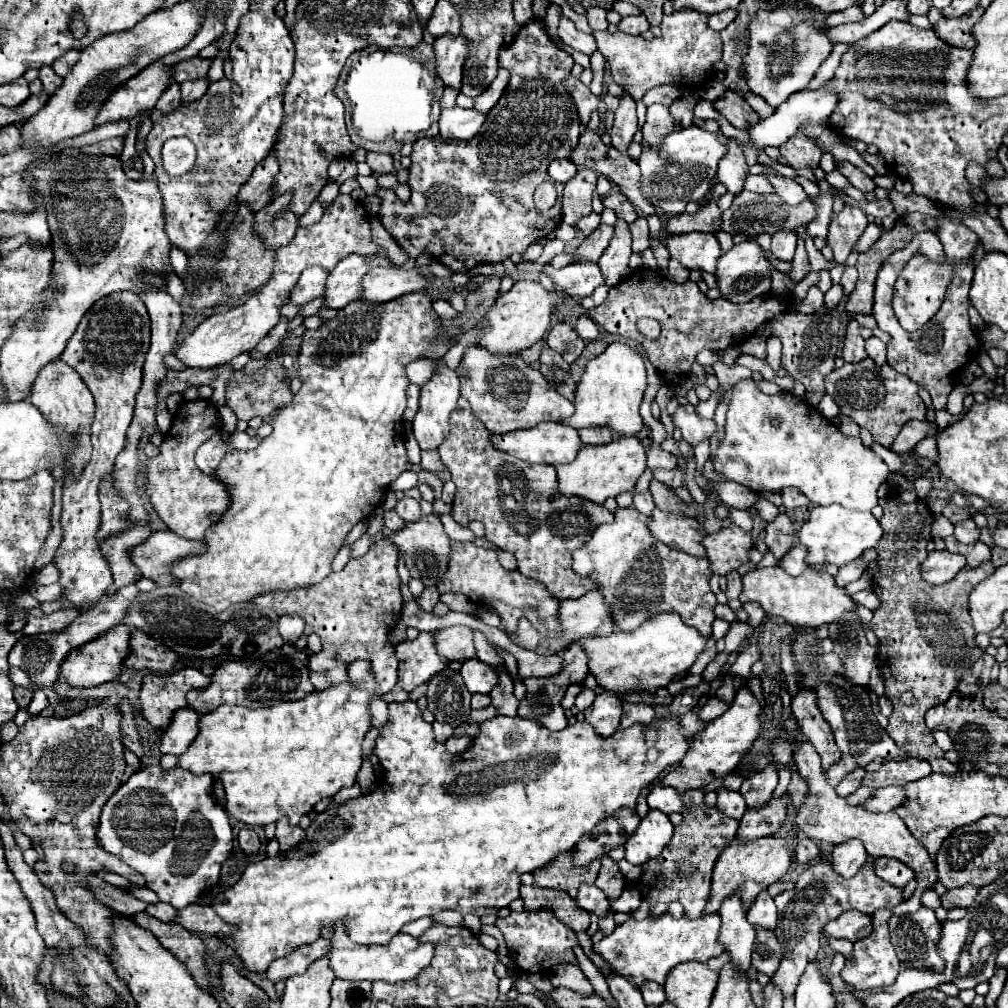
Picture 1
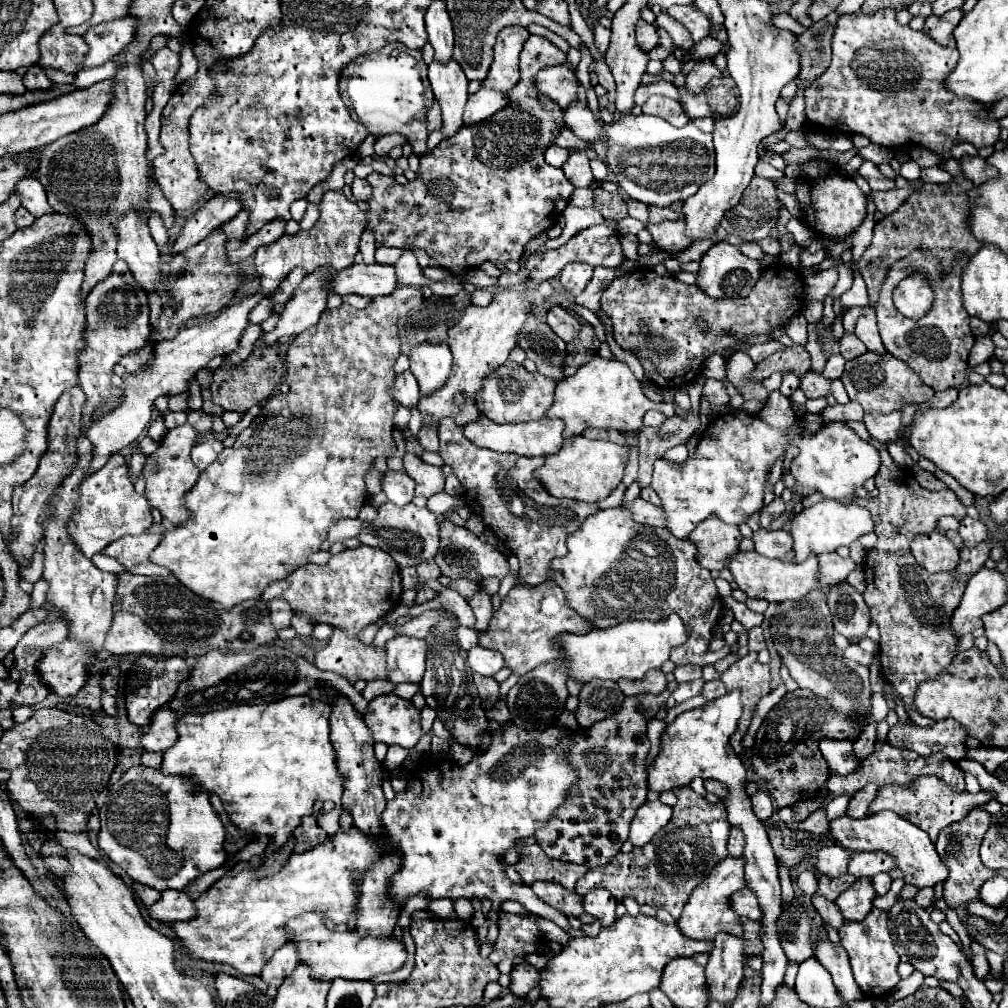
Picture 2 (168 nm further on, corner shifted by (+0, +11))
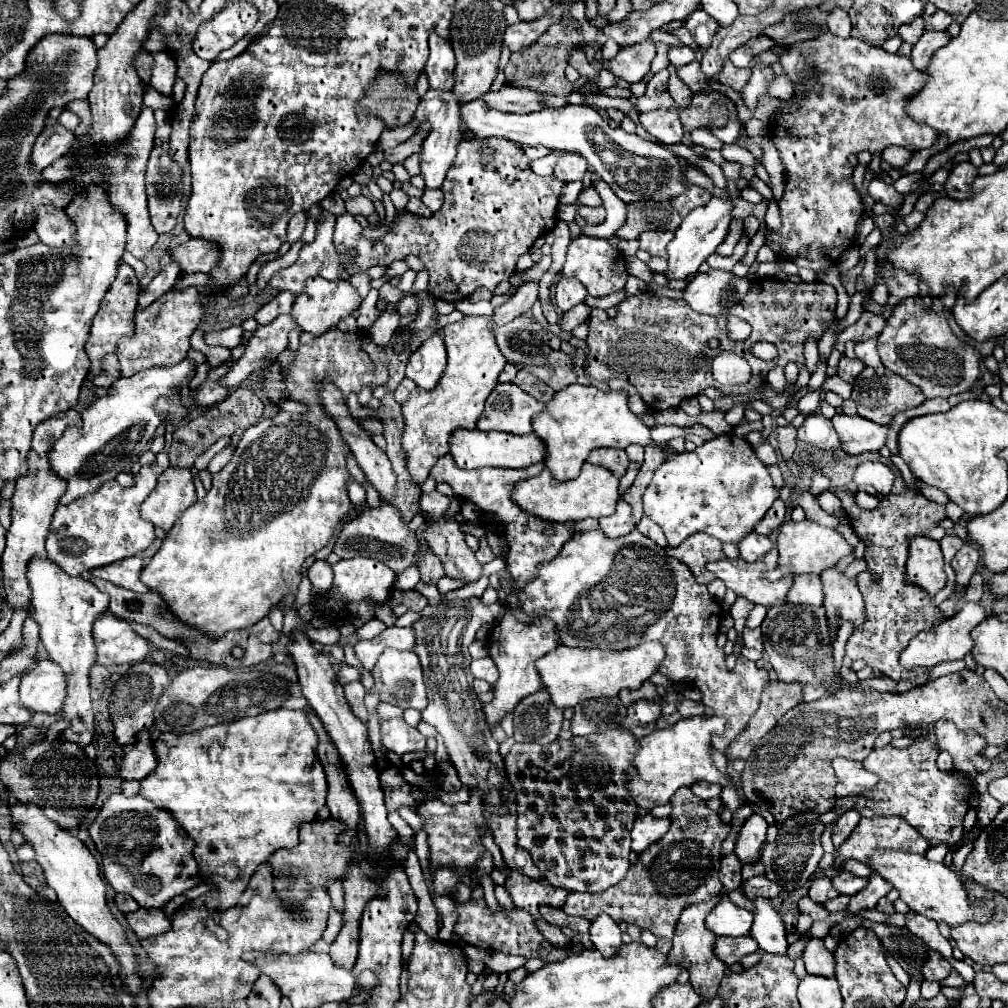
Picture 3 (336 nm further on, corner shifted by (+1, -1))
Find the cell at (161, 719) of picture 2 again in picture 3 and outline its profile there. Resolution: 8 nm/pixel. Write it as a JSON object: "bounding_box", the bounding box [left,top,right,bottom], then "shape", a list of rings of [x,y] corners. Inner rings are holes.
{"bounding_box":[119,732,157,780],"shape":[[[141,732],[137,742],[125,754],[119,776],[123,780],[143,780],[147,774],[151,774],[151,770],[155,770],[155,766],[157,758],[153,752],[153,740],[149,732]]]}

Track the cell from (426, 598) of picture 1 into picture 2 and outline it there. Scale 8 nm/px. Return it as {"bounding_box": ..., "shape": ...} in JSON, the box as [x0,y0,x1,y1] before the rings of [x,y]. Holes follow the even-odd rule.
{"bounding_box":[416,558,440,582],"shape":[[[430,558],[430,560],[422,562],[416,570],[418,570],[418,578],[420,578],[420,582],[436,580],[436,578],[440,576],[440,568],[438,568],[438,564],[434,562],[434,558]]]}

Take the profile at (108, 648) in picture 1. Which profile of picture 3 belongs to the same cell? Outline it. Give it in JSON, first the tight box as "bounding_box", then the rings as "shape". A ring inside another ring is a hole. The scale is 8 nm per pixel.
{"bounding_box":[19,660,67,712],"shape":[[[41,660],[31,672],[27,672],[27,676],[23,676],[19,692],[23,706],[31,712],[61,712],[67,696],[67,684],[61,666],[51,660]]]}

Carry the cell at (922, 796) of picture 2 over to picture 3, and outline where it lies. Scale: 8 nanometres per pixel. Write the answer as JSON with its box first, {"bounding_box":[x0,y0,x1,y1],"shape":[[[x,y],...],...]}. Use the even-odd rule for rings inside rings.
{"bounding_box":[835,816,931,866],"shape":[[[899,816],[861,818],[853,834],[843,842],[835,858],[835,866],[839,866],[839,862],[849,858],[867,862],[867,856],[875,846],[903,848],[903,850],[921,852],[921,854],[931,848],[931,844]]]}

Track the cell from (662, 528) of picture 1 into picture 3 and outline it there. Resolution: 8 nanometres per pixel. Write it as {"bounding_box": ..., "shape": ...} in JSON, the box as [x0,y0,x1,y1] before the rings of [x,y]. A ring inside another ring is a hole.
{"bounding_box":[599,500,635,538],"shape":[[[619,500],[613,516],[599,518],[599,528],[611,538],[623,536],[623,534],[635,530],[635,522],[631,522],[631,506],[627,506],[627,502]]]}

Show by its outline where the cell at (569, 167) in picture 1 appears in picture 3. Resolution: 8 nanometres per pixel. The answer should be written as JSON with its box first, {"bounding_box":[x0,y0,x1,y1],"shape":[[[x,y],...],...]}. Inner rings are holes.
{"bounding_box":[531,154,559,176],"shape":[[[549,154],[545,158],[539,158],[539,160],[533,160],[531,162],[531,170],[539,176],[553,176],[553,168],[555,168],[555,162],[559,160],[557,154]]]}

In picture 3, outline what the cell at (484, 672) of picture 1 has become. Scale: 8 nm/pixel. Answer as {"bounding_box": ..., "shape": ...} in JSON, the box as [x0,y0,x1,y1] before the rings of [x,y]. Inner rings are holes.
{"bounding_box":[469,656,499,684],"shape":[[[489,656],[487,658],[481,658],[481,660],[473,660],[471,666],[469,666],[469,670],[471,670],[471,674],[475,678],[481,678],[481,680],[485,680],[489,684],[495,684],[497,678],[499,678],[497,666],[495,666],[495,662]]]}

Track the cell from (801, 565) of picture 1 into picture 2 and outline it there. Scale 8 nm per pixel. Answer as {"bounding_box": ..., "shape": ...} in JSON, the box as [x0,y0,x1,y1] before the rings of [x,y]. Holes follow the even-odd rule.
{"bounding_box":[752,528,792,558],"shape":[[[760,528],[752,534],[752,542],[754,550],[768,558],[784,558],[792,550],[792,536],[786,530],[774,532]]]}

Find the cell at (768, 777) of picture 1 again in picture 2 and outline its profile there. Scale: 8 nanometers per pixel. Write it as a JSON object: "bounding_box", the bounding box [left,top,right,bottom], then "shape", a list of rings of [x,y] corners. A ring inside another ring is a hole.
{"bounding_box":[752,790,772,822],"shape":[[[758,790],[754,796],[752,796],[752,810],[756,814],[756,818],[760,822],[768,820],[772,816],[772,800],[770,800],[770,794],[764,792],[764,790]]]}

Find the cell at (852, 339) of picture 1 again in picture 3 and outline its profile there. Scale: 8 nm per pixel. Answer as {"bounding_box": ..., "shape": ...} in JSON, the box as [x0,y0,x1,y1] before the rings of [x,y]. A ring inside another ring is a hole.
{"bounding_box":[837,356,865,382],"shape":[[[843,356],[843,358],[839,360],[839,370],[837,370],[837,374],[839,374],[845,382],[853,382],[855,376],[859,376],[863,368],[865,368],[865,364],[863,364],[861,360],[851,360],[851,358]]]}

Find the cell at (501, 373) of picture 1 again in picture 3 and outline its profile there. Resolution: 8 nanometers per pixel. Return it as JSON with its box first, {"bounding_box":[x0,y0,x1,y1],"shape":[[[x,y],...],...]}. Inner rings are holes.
{"bounding_box":[477,384,545,434],"shape":[[[497,384],[485,402],[485,410],[477,422],[477,428],[509,434],[529,434],[533,432],[531,418],[543,410],[545,402],[533,398],[517,384]]]}

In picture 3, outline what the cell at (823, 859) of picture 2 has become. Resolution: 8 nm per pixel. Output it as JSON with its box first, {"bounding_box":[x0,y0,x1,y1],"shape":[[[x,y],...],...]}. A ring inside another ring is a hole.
{"bounding_box":[809,874,839,904],"shape":[[[817,874],[817,876],[811,880],[811,886],[809,886],[809,898],[811,898],[813,902],[823,904],[825,900],[837,898],[837,896],[839,896],[839,892],[831,886],[831,878]]]}

